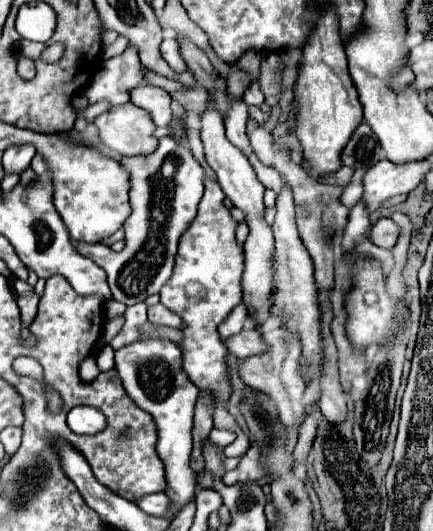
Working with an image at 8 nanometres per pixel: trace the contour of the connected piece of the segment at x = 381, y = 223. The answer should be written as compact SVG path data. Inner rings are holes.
M380 218L368 234L368 238L380 248L394 248L398 236L400 236L400 226L392 218Z

